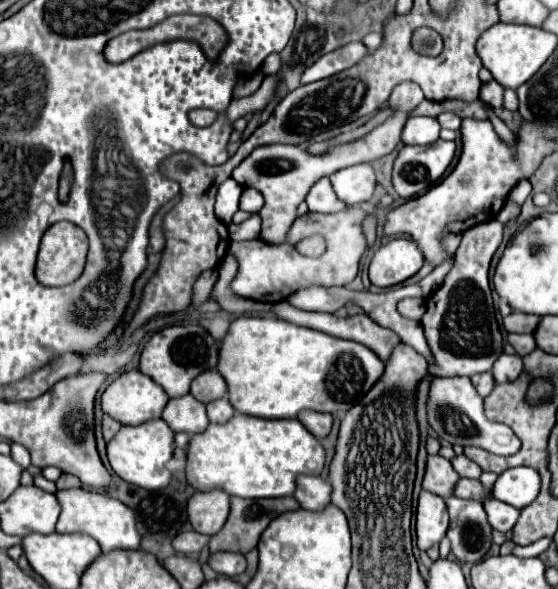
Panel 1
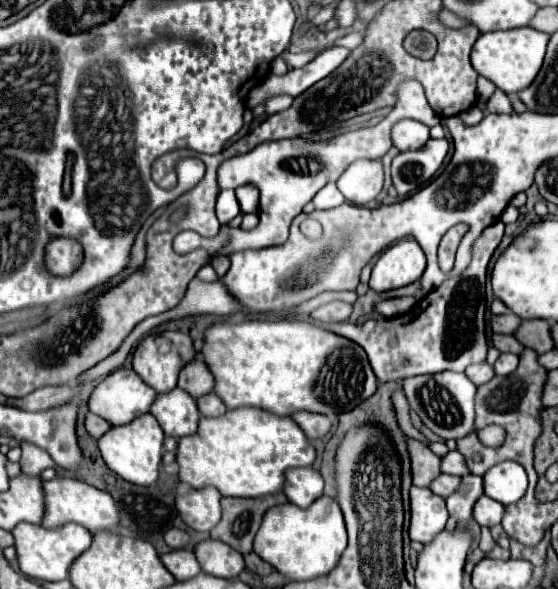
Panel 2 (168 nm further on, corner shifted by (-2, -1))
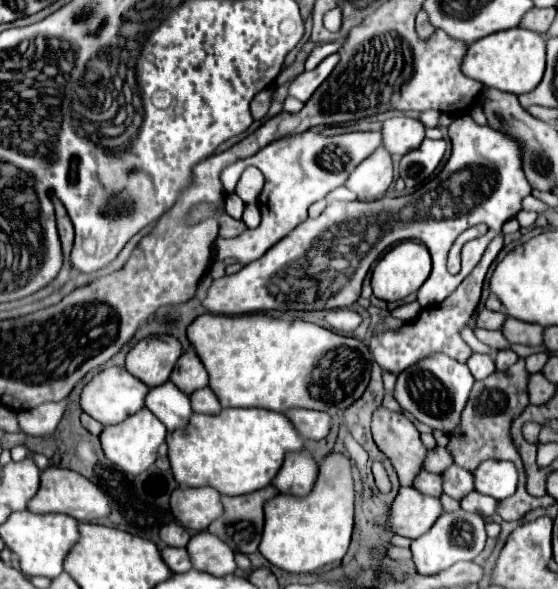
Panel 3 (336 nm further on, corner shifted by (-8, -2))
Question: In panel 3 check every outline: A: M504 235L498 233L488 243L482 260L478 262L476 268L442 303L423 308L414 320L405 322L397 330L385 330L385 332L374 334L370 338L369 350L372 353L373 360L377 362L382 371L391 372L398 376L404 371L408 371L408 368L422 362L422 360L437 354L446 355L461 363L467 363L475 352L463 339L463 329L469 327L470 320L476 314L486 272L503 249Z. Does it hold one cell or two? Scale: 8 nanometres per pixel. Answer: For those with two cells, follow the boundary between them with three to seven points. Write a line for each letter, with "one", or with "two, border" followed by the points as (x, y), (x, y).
A: one

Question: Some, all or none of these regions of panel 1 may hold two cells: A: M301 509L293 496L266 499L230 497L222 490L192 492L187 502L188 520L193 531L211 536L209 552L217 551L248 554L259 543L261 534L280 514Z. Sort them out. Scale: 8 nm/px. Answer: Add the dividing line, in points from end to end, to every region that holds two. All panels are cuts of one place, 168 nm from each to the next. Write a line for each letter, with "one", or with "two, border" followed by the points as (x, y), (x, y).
A: two, border (231, 497), (227, 519), (219, 532), (211, 537)

